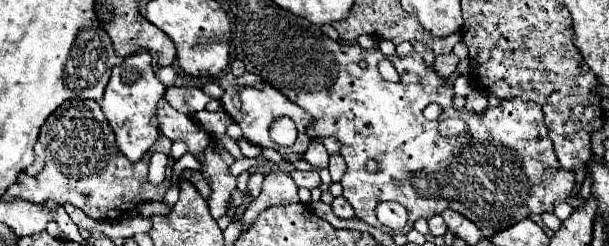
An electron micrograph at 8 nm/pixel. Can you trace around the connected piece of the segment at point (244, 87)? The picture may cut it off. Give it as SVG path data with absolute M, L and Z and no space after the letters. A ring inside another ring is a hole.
M228 71L226 75L222 75L222 77L218 79L218 83L226 89L226 93L222 95L222 105L224 105L226 113L242 127L244 139L248 139L250 143L260 145L260 147L272 147L272 149L279 151L284 157L289 153L297 153L298 155L305 153L308 148L308 143L310 143L310 137L306 137L306 127L308 127L308 123L314 121L314 117L312 117L310 113L306 113L304 109L300 109L298 105L294 105L288 97L284 97L282 93L278 93L270 83L262 81L262 77L252 75L252 73L244 73L242 77L234 77L234 75ZM282 115L292 117L294 123L296 123L296 127L298 127L298 139L296 139L296 143L287 148L276 145L276 143L270 139L270 135L268 135L270 123L272 123L274 119L282 117Z

